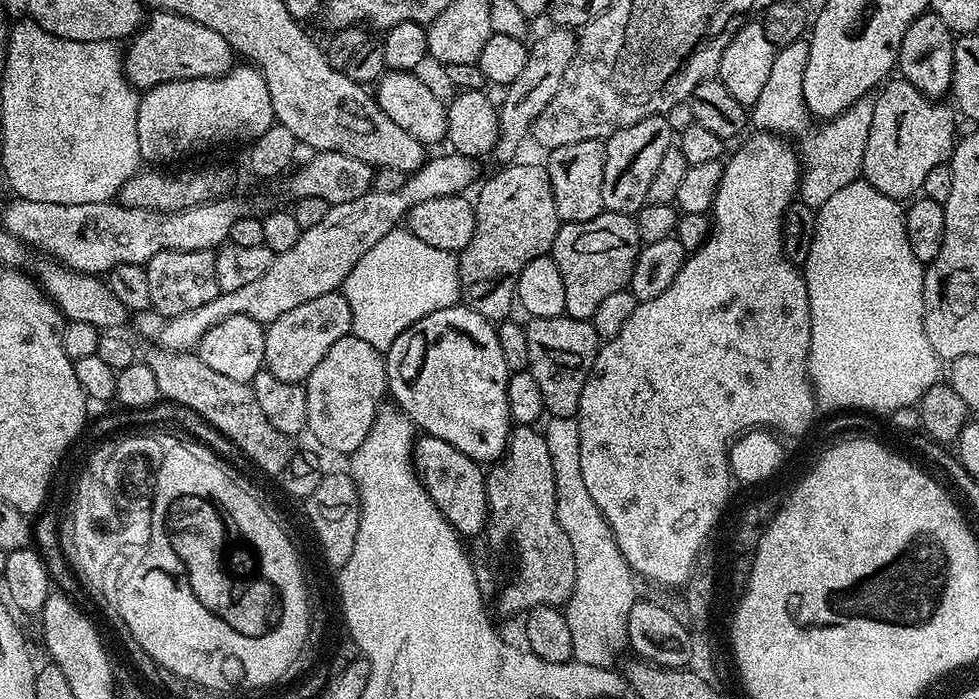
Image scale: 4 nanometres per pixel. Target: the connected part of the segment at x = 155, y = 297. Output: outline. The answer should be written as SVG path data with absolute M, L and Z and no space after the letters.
M162 250L162 254L154 254L146 265L146 278L150 285L151 311L157 312L163 318L171 318L178 314L186 314L188 310L198 310L198 306L206 306L221 291L218 286L218 277L214 275L215 251L204 250Z

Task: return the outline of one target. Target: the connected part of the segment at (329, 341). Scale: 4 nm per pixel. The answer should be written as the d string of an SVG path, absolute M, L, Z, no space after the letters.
M343 291L322 294L322 298L310 298L310 302L302 302L302 306L294 306L294 310L286 310L264 330L266 338L266 354L264 368L274 378L282 378L284 382L303 384L308 379L310 370L326 358L326 350L338 342L338 338L349 335L352 330L350 302L346 302Z

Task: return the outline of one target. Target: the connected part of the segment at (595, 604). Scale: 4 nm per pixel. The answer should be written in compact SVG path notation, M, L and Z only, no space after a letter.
M571 416L549 417L542 431L554 469L556 517L574 551L575 590L564 606L573 639L572 657L590 666L613 667L616 656L628 644L628 615L638 599L634 573L622 558L609 523L598 510L582 478L579 419Z

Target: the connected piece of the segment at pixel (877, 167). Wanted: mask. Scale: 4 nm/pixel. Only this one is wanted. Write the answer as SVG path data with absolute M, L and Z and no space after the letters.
M903 78L889 79L875 93L873 108L862 179L890 198L907 201L923 189L926 174L930 174L934 166L951 161L952 150L958 143L957 113L951 107L948 109L944 102L924 96Z

